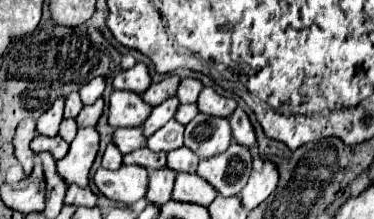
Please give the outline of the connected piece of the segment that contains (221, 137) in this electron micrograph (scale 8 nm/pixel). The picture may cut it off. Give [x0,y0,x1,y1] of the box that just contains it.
[184,113,232,159]

